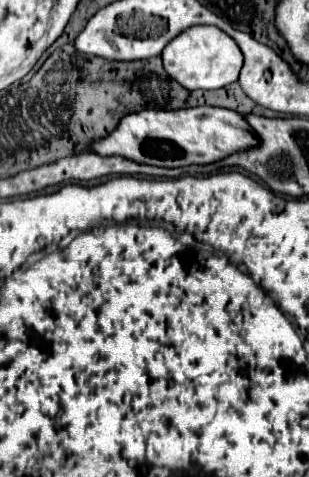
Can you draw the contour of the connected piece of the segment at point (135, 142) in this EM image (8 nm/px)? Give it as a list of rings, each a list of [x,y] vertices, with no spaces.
[[[198,106],[182,110],[142,110],[122,118],[120,126],[106,138],[92,144],[92,152],[108,156],[124,156],[140,164],[180,168],[190,164],[212,164],[224,160],[236,150],[250,150],[256,146],[256,136],[248,120],[238,112],[226,108]]]

